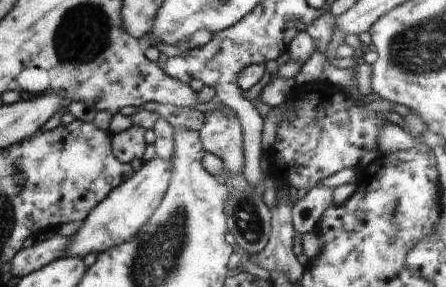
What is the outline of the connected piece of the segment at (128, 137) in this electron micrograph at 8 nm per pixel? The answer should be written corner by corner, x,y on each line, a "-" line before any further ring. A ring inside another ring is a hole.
132,125
120,133
112,134
113,155
121,163
130,164
135,159
142,159
147,143
144,138
146,129

